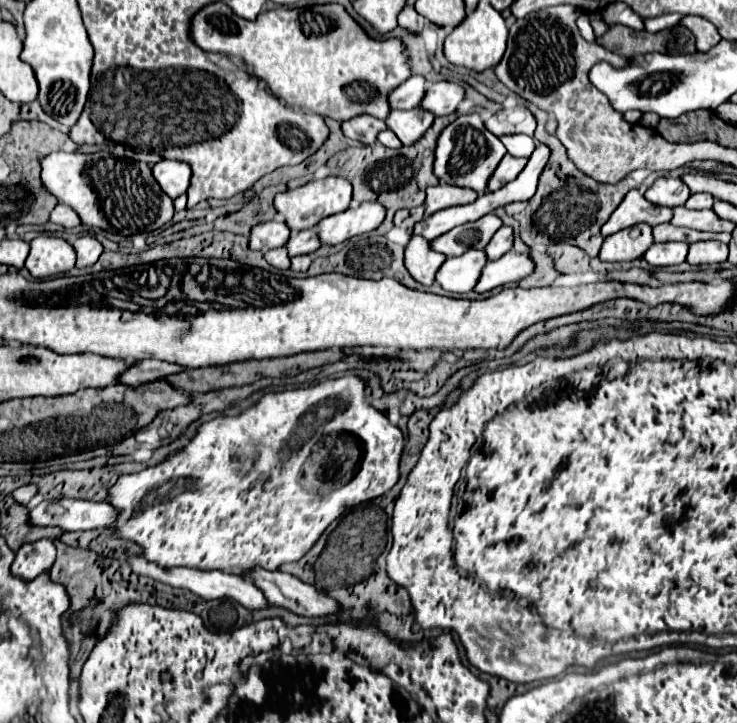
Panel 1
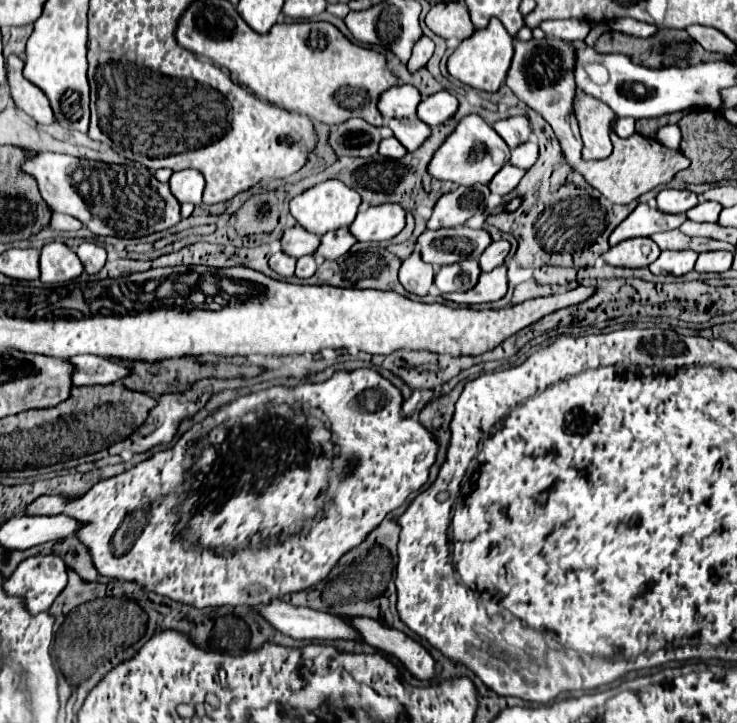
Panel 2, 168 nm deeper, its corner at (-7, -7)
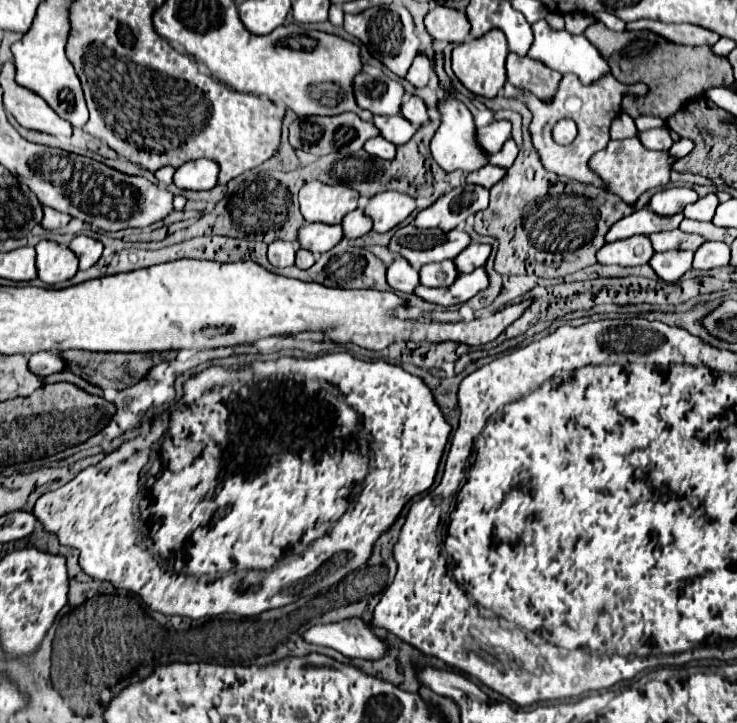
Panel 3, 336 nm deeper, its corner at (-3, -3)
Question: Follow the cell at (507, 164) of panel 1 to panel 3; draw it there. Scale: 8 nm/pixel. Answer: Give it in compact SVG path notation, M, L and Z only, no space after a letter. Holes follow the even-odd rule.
M487 164L487 166L483 166L481 170L471 172L471 174L467 176L467 182L469 182L469 184L479 184L479 186L483 186L483 188L489 190L489 188L495 186L499 180L503 180L505 174L507 174L505 168L495 168L493 164Z

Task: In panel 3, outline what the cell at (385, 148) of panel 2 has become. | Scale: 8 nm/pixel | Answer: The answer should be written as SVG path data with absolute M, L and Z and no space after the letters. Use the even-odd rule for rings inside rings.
M375 136L365 144L365 150L371 156L379 156L383 160L393 160L395 158L395 144L391 144L389 140L385 140L383 136Z

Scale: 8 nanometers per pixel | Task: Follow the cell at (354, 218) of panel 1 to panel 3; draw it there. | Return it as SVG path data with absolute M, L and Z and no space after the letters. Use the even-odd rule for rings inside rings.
M383 192L375 194L363 212L367 212L367 216L373 220L373 232L383 234L401 224L413 212L413 208L415 200L411 196L399 192Z

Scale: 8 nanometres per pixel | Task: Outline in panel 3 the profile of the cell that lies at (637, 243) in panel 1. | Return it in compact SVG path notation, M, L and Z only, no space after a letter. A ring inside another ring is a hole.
M643 234L631 236L627 240L605 244L597 252L597 262L601 264L617 264L617 266L639 266L647 264L653 256L651 240Z

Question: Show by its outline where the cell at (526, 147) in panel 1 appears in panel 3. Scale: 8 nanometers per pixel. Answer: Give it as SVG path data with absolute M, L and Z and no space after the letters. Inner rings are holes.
M509 138L507 142L505 142L505 146L497 152L497 154L493 154L491 156L491 164L495 164L495 166L501 166L501 168L511 168L511 164L515 162L515 156L519 154L519 146L515 144L515 140L513 138Z

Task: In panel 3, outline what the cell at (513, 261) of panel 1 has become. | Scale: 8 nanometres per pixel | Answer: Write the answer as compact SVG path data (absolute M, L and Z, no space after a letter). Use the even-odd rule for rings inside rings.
M477 268L475 272L461 274L455 284L445 286L445 288L427 288L427 286L417 286L415 294L421 296L427 302L441 304L441 306L455 306L471 300L479 292L483 292L489 286L489 276L485 268Z

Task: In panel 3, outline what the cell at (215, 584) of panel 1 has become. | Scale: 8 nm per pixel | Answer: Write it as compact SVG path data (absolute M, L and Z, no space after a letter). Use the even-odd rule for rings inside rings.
M347 618L331 624L317 624L303 632L303 640L339 650L349 658L377 660L387 652L387 646L371 632L361 618Z

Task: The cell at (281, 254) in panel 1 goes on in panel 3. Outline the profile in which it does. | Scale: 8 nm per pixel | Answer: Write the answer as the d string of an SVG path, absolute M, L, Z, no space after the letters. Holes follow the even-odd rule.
M273 242L269 244L269 262L275 266L275 268L285 268L285 266L293 266L293 260L295 260L295 248L291 242Z

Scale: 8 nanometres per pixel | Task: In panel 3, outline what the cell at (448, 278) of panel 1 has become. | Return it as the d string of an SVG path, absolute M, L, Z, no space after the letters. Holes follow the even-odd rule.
M443 260L443 262L433 262L425 264L421 268L421 284L423 286L451 286L459 278L459 270L455 270L455 262Z

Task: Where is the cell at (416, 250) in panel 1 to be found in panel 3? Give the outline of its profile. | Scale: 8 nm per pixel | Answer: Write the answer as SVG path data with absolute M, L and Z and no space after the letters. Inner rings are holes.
M397 256L395 262L387 268L387 282L393 290L399 292L413 292L419 286L419 272L403 260L403 256Z

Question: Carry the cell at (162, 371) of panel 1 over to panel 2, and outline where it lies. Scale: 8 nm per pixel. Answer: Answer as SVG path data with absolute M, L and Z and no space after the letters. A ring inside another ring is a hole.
M73 356L69 358L73 364L71 380L73 384L113 384L127 376L127 366L121 362L109 362L99 356Z

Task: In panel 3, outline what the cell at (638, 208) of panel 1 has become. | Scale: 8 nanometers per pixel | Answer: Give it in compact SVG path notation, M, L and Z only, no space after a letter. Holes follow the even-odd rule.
M649 208L635 210L627 218L621 218L611 226L607 232L605 240L615 242L615 240L625 240L635 234L653 234L653 232L663 232L663 230L673 230L679 226L683 220L683 214L673 214L673 216L659 216Z

